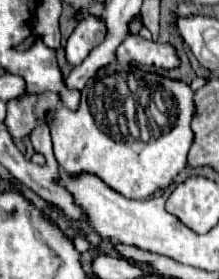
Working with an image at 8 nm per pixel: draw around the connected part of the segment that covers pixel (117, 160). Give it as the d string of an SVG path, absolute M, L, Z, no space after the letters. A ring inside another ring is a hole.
M115 63L87 81L81 91L79 109L71 111L67 105L61 105L49 129L63 173L77 175L79 171L91 171L127 199L145 199L165 189L187 167L187 151L193 143L193 117L193 89L185 81L165 79L159 73ZM163 111L167 111L165 127L157 125L159 135L143 141L139 133L141 119L155 119Z

